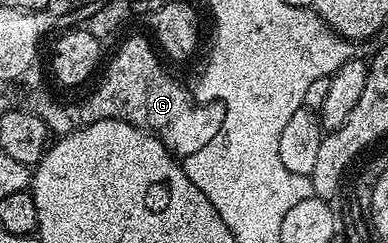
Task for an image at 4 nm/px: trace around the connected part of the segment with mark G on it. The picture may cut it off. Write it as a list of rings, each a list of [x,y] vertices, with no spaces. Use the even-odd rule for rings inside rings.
[[[150,37],[125,39],[116,48],[107,71],[106,66],[102,71],[99,87],[84,100],[79,114],[77,110],[77,118],[83,124],[116,118],[152,134],[172,154],[186,156],[205,148],[205,144],[221,132],[225,120],[223,103],[214,100],[195,103],[196,95],[191,95],[163,67],[158,57],[160,55]]]

